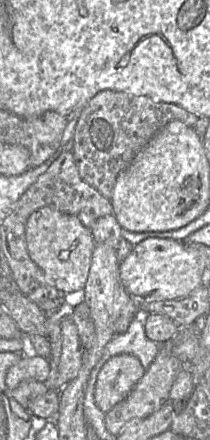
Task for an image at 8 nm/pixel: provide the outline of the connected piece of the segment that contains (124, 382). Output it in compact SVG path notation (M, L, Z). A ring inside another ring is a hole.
M119 354L105 362L97 375L94 399L104 413L122 401L144 375L139 359L131 354Z

